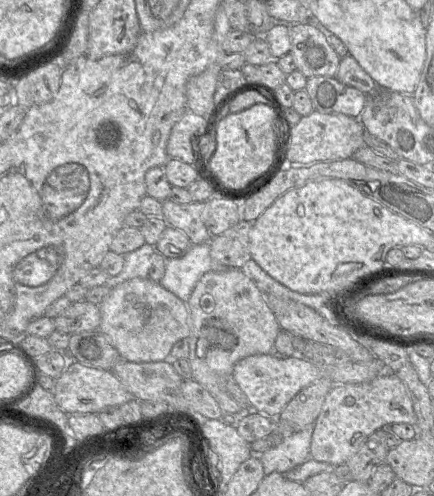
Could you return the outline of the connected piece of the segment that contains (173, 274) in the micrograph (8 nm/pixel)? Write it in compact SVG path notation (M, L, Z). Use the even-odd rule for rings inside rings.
M206 242L206 243L203 243L203 244L197 244L197 245L193 244L189 248L189 250L186 252L186 254L183 255L182 257L166 260L165 274L160 281L160 284L165 289L167 289L171 293L173 293L175 296L177 296L184 303L187 303L196 283L205 273L210 272L210 271L224 271L224 270L227 270L227 269L239 269L239 268L228 268L226 266L223 266L221 264L217 264L216 262L214 262L213 259L210 256L209 242Z

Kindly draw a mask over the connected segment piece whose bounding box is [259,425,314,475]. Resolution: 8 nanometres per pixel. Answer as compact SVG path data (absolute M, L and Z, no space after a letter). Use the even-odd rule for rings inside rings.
M310 425L302 431L283 436L276 447L260 454L259 457L262 462L265 475L272 472L279 472L281 474L287 473L289 470L299 466L310 458L310 444L313 430L314 425Z

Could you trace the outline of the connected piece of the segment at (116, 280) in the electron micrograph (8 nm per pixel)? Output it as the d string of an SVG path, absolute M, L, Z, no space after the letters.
M145 243L137 250L124 254L122 271L114 277L109 277L105 285L113 289L117 285L134 278L147 278L151 267L151 257L155 251L155 246Z

